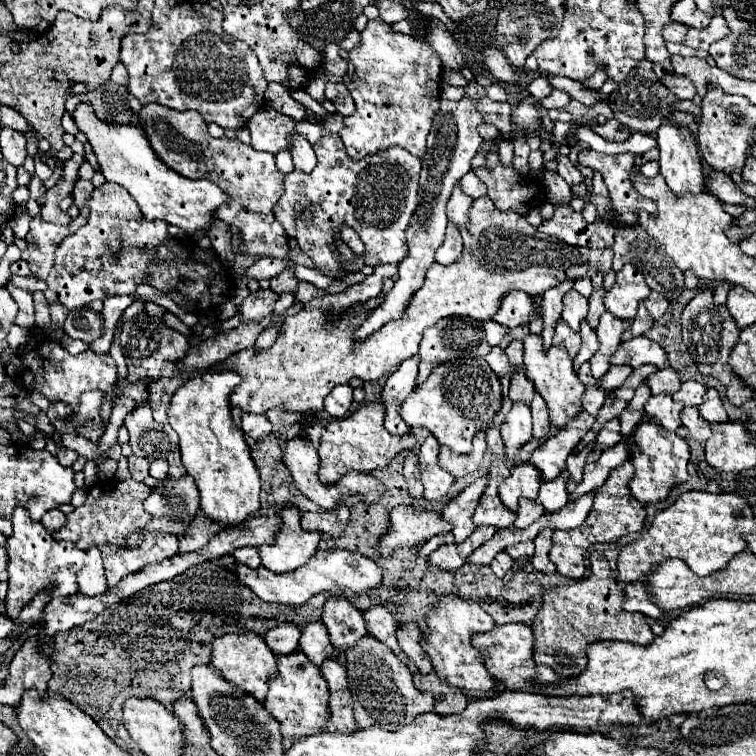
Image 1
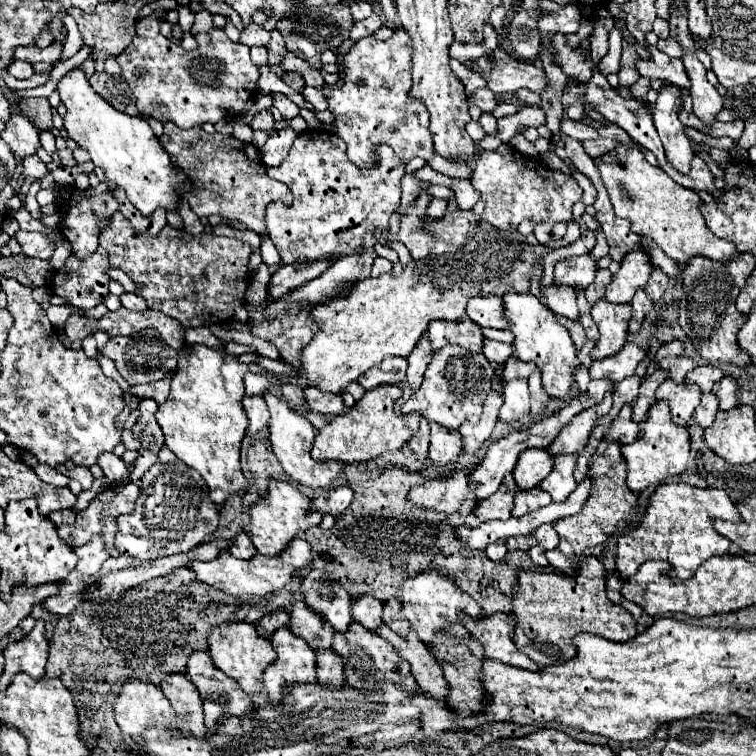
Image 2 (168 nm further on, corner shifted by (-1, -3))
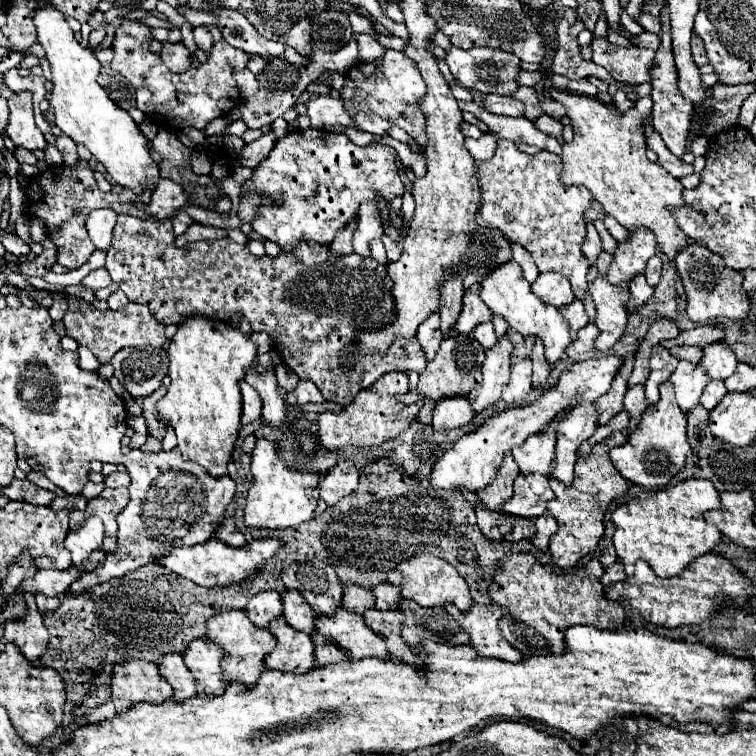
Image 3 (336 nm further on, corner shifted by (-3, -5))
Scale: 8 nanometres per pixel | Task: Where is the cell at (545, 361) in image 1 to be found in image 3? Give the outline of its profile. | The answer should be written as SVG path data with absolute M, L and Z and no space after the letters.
M509 261L501 267L495 267L483 281L481 281L481 299L485 301L485 305L501 315L509 327L517 329L523 337L529 335L537 335L543 345L545 345L545 353L547 353L547 361L553 365L567 349L567 345L571 343L571 333L569 327L565 323L565 317L561 315L561 311L549 303L545 303L543 299L539 299L533 291L531 285L525 281L521 267L515 261Z

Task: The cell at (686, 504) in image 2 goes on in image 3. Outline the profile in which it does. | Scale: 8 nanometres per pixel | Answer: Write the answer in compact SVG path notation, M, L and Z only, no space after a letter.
M687 479L673 487L647 491L627 503L621 503L611 513L611 519L615 525L615 551L625 565L625 573L631 577L635 561L643 559L653 567L658 577L679 575L693 559L709 553L717 543L721 543L721 533L717 527L703 519L703 511L719 507L719 493L707 479Z

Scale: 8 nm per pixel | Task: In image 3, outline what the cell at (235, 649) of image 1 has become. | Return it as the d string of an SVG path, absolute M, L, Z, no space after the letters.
M231 609L231 611L223 611L223 613L217 613L213 617L207 619L207 637L215 643L219 643L225 651L223 655L223 675L227 681L241 681L245 683L247 687L253 687L261 675L261 671L265 669L263 665L263 659L269 651L273 651L273 635L269 633L269 629L259 629L251 623L251 619L243 613L243 611L237 611L237 609Z

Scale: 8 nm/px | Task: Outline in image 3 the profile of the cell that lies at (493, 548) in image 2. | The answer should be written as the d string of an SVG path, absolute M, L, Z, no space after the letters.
M479 503L475 507L475 513L477 524L485 537L487 537L487 539L491 539L491 541L501 541L501 539L503 539L503 535L496 527L496 522L499 515L506 512L504 510L491 511L484 504Z

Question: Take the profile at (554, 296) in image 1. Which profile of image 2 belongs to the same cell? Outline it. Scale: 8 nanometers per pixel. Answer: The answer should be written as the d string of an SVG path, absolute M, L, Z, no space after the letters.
M591 255L567 257L555 265L553 285L569 285L587 289L587 285L595 279L595 259Z

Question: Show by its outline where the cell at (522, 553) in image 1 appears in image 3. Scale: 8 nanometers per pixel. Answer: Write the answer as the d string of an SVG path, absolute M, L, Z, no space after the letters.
M517 517L513 521L513 527L509 533L505 533L505 539L507 541L519 541L519 539L530 540L535 534L535 525L531 519L523 519L523 517Z

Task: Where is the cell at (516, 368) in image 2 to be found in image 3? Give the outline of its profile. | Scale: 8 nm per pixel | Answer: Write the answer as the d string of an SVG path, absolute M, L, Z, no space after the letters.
M509 329L507 333L509 333L511 341L513 341L513 353L511 353L511 363L519 363L521 359L529 357L529 353L531 353L531 349L533 349L533 339L525 339L525 337L517 335L517 331L513 331L513 329Z

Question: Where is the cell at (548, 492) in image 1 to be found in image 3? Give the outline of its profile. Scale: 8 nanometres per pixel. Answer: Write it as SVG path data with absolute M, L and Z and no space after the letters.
M593 403L577 405L563 413L557 425L557 465L553 477L569 485L573 481L575 453L583 441L587 441L597 427L597 407Z

